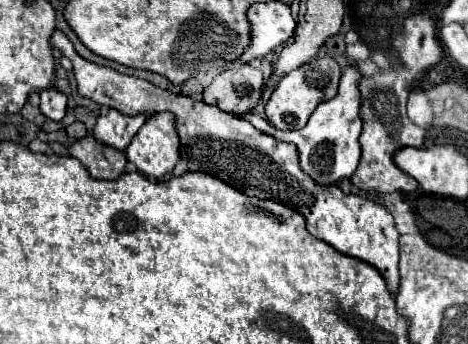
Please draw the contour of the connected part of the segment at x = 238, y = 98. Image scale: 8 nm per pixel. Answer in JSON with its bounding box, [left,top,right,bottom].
[202,65,266,115]

